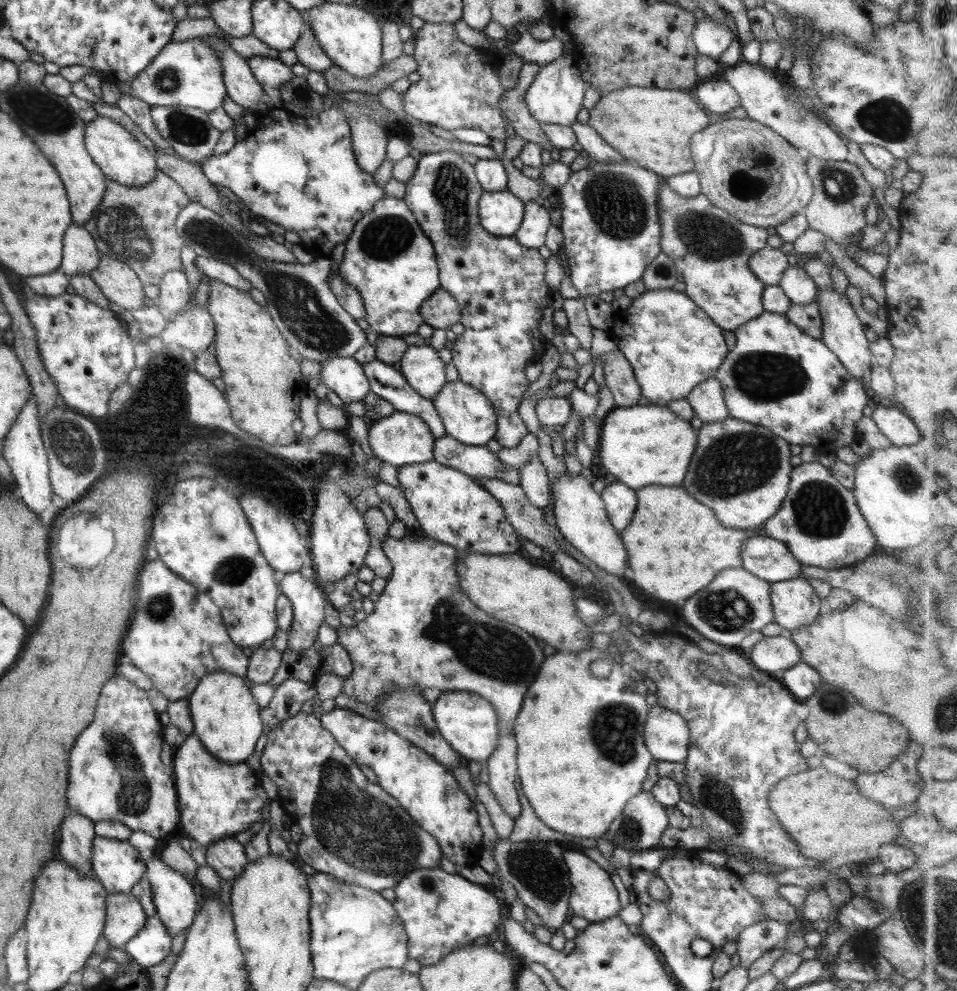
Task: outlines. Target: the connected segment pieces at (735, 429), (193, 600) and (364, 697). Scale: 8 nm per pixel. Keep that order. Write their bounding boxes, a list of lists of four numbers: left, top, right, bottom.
[[683,418,791,531],[123,560,248,702],[336,535,543,820]]

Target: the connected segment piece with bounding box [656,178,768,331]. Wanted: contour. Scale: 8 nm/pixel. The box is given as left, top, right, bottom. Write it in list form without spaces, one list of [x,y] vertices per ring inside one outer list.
[[[665,178],[659,182],[656,197],[660,252],[673,261],[678,274],[683,277],[684,293],[687,298],[692,300],[722,330],[734,331],[763,313],[764,284],[752,273],[748,267],[748,260],[754,252],[766,246],[767,231],[756,225],[743,224],[743,221],[737,220],[734,215],[715,208],[715,205],[700,192],[692,197],[679,196],[667,186]]]

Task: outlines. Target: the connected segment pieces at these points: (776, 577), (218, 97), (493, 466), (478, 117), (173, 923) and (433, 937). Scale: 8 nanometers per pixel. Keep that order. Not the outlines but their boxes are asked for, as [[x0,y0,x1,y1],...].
[[740,536,803,584],[115,37,227,114],[433,436,502,478],[402,21,505,140],[145,855,198,938],[392,867,501,967]]

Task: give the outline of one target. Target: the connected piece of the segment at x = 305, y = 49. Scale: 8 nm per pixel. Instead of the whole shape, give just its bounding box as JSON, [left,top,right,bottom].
[292,27,332,73]

